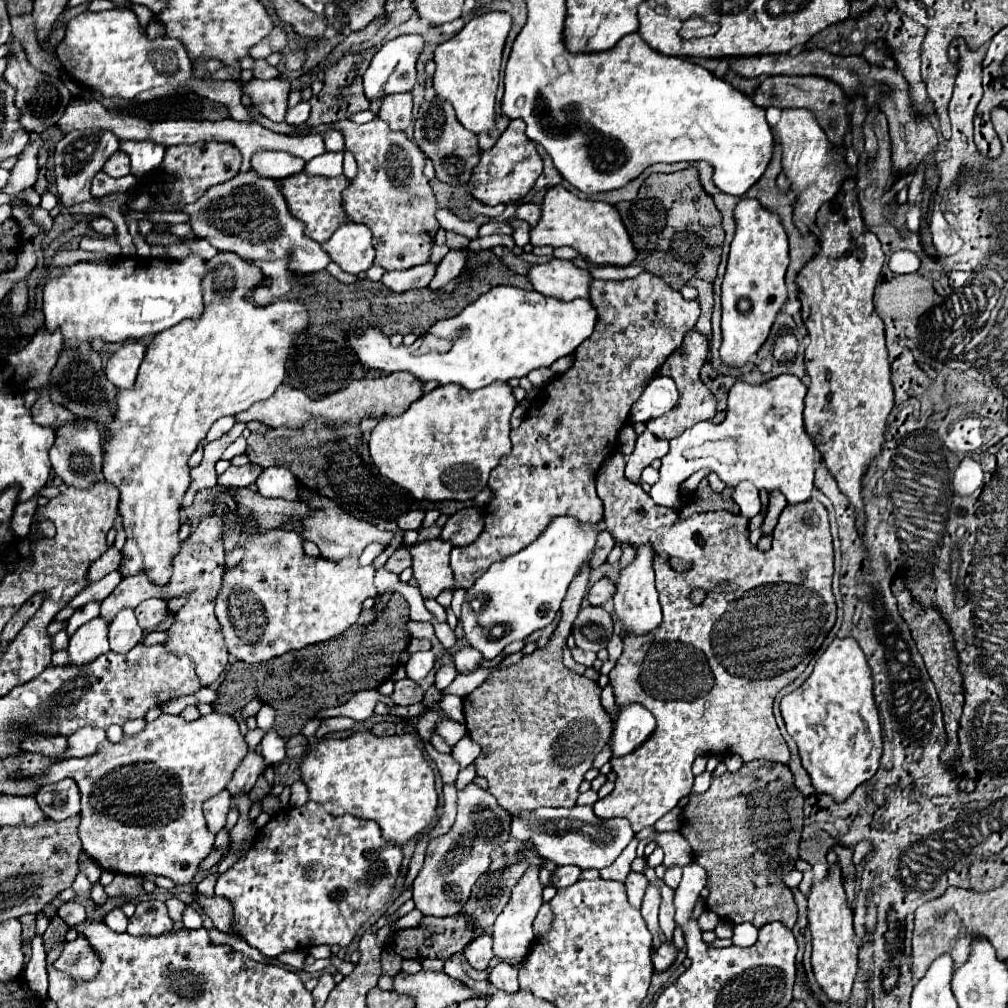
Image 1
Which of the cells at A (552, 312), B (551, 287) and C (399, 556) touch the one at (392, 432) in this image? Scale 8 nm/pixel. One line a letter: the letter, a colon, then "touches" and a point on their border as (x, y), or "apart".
A: touches (475, 389)
B: apart
C: apart

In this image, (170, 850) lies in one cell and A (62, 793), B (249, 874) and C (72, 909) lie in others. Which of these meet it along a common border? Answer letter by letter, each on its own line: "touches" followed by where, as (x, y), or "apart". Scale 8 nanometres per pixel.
A: touches (75, 784)
B: apart
C: apart

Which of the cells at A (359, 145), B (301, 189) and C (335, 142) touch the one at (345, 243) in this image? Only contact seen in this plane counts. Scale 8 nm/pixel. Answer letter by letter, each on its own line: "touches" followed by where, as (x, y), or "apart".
A: touches (371, 234)
B: touches (333, 232)
C: apart

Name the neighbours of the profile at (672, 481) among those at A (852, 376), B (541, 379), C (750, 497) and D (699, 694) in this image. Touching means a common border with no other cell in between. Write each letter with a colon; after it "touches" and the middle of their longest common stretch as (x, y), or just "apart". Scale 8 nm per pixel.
A: touches (804, 424)
B: apart
C: touches (749, 482)
D: touches (659, 504)

